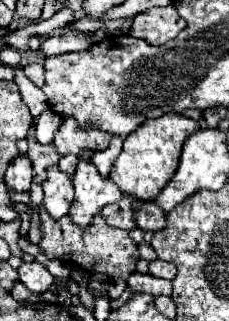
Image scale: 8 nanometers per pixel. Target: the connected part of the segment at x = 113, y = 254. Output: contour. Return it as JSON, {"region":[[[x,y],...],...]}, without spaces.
{"region":[[[29,203],[27,207],[31,211],[39,213],[39,219],[41,219],[39,225],[41,225],[43,237],[37,245],[43,249],[43,253],[49,259],[59,259],[67,265],[87,271],[89,275],[107,275],[107,277],[111,277],[109,281],[127,279],[135,271],[135,263],[139,261],[137,243],[129,237],[127,231],[105,225],[105,219],[101,217],[101,213],[97,213],[97,217],[93,217],[93,225],[89,225],[89,229],[77,229],[77,225],[73,225],[67,215],[61,219],[49,217],[49,213],[45,213],[45,205]]]}

